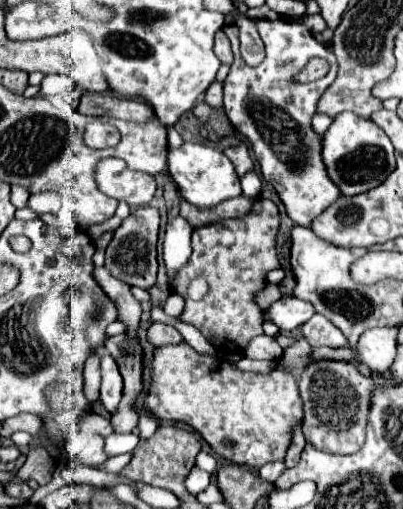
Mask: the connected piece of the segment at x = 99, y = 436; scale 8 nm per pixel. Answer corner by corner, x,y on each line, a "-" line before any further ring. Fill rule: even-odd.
88,413
84,417
84,423
68,435
66,449
86,467
104,463
108,457
104,453
104,437
110,433
112,433
110,419
102,419
96,413
-
104,421
108,421
108,427

